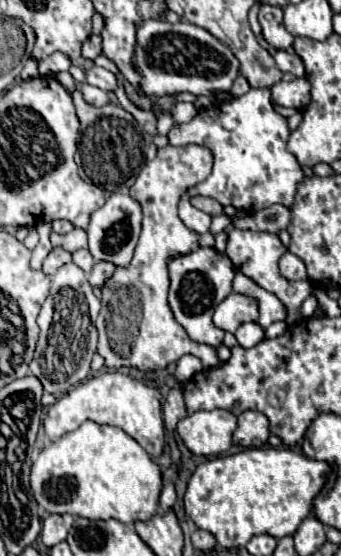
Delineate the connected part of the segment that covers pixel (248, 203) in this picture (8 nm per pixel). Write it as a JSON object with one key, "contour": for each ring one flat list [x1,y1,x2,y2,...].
{"contour":[[250,89,238,99,198,111,190,123,174,125,168,133,168,143,172,147,196,143,212,151,212,173,204,183,192,187,190,197,204,195,216,199,222,207,256,213,274,203,290,207,296,187,304,179,300,163,286,149,288,135,290,129,286,119,274,109,270,101,270,89]]}

